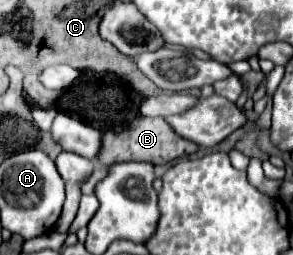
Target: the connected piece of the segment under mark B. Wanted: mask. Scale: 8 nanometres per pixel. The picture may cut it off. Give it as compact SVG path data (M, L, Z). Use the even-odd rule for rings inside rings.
M137 116L133 120L133 124L115 134L111 130L105 130L101 132L103 134L103 140L101 140L101 150L97 154L97 162L102 164L102 169L96 169L89 177L89 179L81 186L81 192L83 195L89 195L94 193L95 186L99 180L102 180L107 174L107 168L115 162L125 162L125 160L143 160L143 162L151 162L151 164L167 164L175 158L181 158L181 156L189 156L193 152L197 152L197 146L185 138L179 138L175 134L175 130L171 130L171 126L167 126L167 122L163 118L145 118L145 116Z

